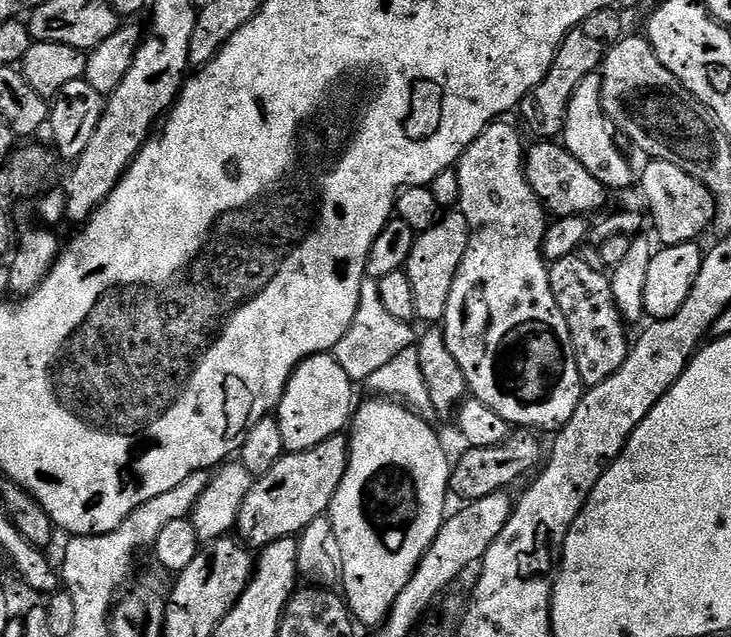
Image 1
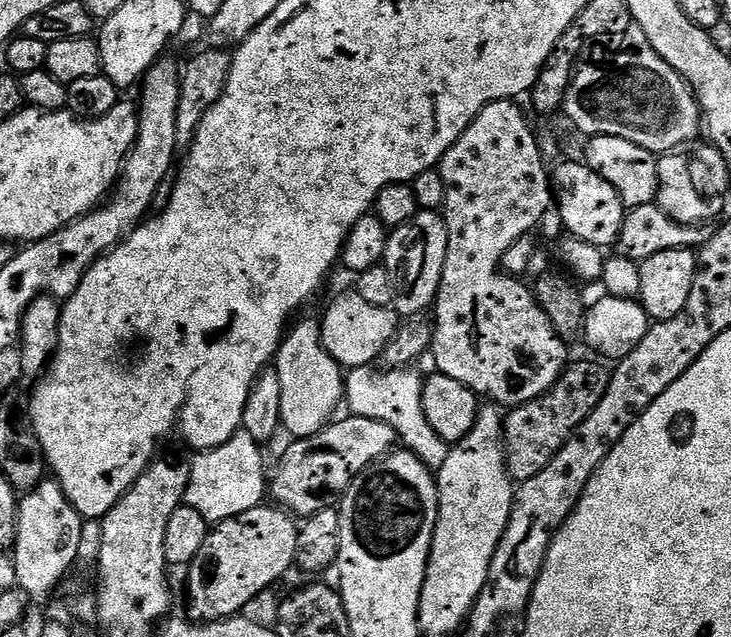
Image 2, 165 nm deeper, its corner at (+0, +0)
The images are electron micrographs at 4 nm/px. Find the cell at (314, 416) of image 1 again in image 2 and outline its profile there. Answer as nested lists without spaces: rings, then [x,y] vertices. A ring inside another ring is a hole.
[[[306,318],[298,324],[293,323],[285,333],[283,340],[280,342],[279,350],[274,357],[274,367],[279,374],[279,381],[282,389],[280,415],[281,425],[291,432],[295,439],[304,439],[313,436],[314,433],[320,432],[325,427],[336,406],[344,397],[344,370],[336,360],[330,358],[330,354],[324,348],[320,338],[320,323],[317,319]]]

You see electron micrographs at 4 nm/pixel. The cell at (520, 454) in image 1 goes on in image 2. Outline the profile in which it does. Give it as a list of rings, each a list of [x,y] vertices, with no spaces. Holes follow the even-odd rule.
[[[591,359],[569,363],[564,375],[546,395],[534,398],[528,404],[517,404],[509,411],[512,413],[504,416],[504,451],[513,481],[523,482],[534,478],[534,474],[542,474],[558,450],[562,450],[578,426],[582,426],[598,402],[602,402],[612,372],[604,369],[599,359]]]

